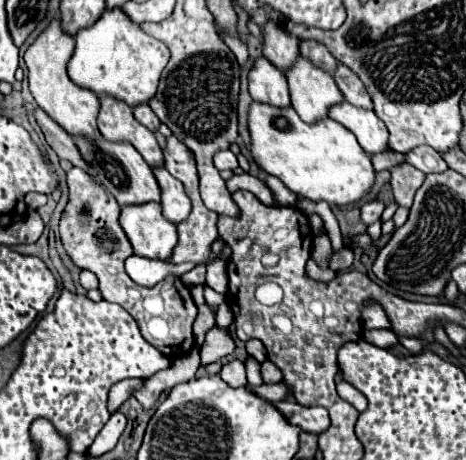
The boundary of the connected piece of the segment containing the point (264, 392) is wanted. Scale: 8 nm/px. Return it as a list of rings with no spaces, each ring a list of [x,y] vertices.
[[[276,383],[276,385],[260,385],[260,387],[250,387],[250,385],[248,385],[248,389],[250,389],[254,395],[258,395],[258,397],[270,401],[270,403],[282,401],[282,399],[286,399],[286,395],[290,393],[288,387],[286,387],[284,383]]]

